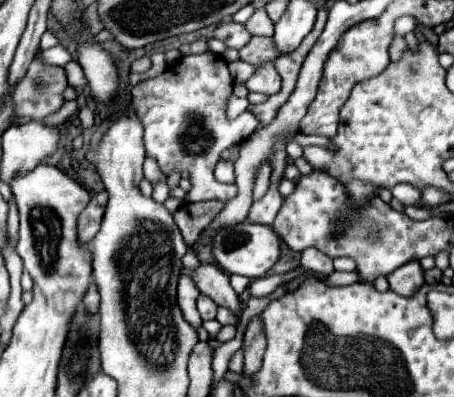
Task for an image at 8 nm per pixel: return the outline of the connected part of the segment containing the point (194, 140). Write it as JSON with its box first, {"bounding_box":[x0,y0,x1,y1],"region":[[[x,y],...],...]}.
{"bounding_box":[130,51,258,203],"region":[[[206,51],[184,55],[162,75],[140,81],[130,91],[136,115],[144,125],[146,155],[158,161],[164,175],[170,175],[172,171],[190,173],[192,189],[186,195],[188,203],[208,199],[228,201],[236,195],[236,184],[224,185],[214,179],[214,165],[220,161],[224,149],[246,141],[258,129],[258,119],[250,111],[234,121],[226,119],[226,97],[232,95],[233,87],[234,81],[224,57]]]}

